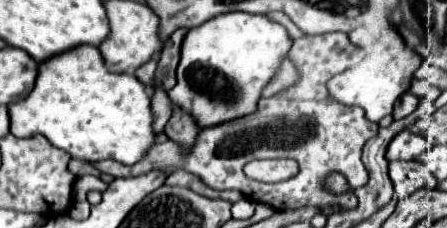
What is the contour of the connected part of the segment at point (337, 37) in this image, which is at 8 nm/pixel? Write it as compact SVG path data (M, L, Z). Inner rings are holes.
M346 33L300 37L294 41L288 53L288 59L300 69L300 83L270 99L260 99L258 113L240 117L238 121L228 121L226 125L216 125L214 129L202 129L190 149L176 141L166 141L154 145L148 151L150 155L136 165L122 165L118 161L108 159L94 163L94 167L112 177L136 177L154 169L164 173L186 169L188 173L200 177L212 189L238 189L240 193L244 193L246 199L254 203L270 203L278 211L296 209L304 205L342 205L344 209L354 209L358 205L354 187L362 187L368 183L368 169L362 163L362 147L370 137L378 135L378 125L368 121L360 107L348 107L332 99L326 89L326 83L334 75L358 63L360 57L362 51L348 41ZM282 157L296 159L300 165L298 175L288 181L260 183L248 179L242 171L248 161ZM330 173L342 173L350 189L346 193L328 191L324 181Z

